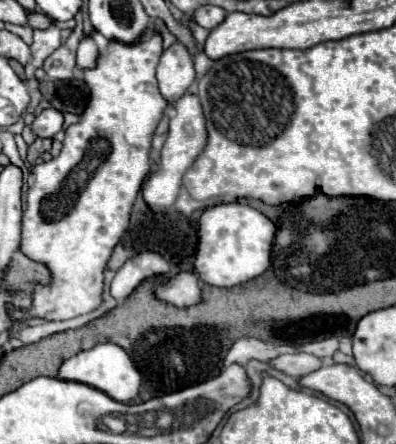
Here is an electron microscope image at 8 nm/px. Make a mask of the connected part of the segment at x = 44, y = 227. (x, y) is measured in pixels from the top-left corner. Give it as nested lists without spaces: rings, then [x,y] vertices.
[[[152,30],[148,34],[142,34],[138,42],[134,44],[122,44],[118,40],[110,40],[108,42],[108,48],[106,48],[106,54],[100,54],[98,60],[96,60],[96,66],[94,68],[86,68],[82,70],[82,78],[84,82],[88,84],[90,88],[90,102],[84,110],[84,114],[80,116],[80,122],[78,124],[72,124],[70,128],[66,128],[66,138],[64,138],[64,148],[60,152],[58,158],[52,158],[50,162],[44,162],[44,164],[36,164],[28,176],[28,194],[26,194],[26,210],[24,210],[24,216],[22,216],[22,252],[26,256],[30,256],[32,260],[40,260],[44,262],[50,272],[52,272],[52,286],[50,288],[44,288],[44,286],[38,286],[36,288],[36,294],[34,294],[34,304],[32,304],[32,310],[30,310],[30,316],[42,316],[46,320],[66,320],[66,318],[74,318],[74,316],[80,316],[80,314],[88,314],[92,310],[96,310],[100,304],[102,304],[102,294],[104,294],[104,270],[106,270],[106,264],[116,248],[116,244],[120,242],[122,234],[126,232],[128,228],[128,222],[130,222],[130,212],[132,212],[132,206],[134,206],[134,200],[140,192],[140,186],[144,182],[144,178],[148,176],[150,172],[150,146],[152,146],[152,136],[154,136],[154,130],[158,126],[158,122],[162,120],[164,116],[164,110],[170,106],[170,102],[160,94],[158,90],[158,82],[156,82],[156,66],[160,62],[160,56],[162,56],[162,36]]]

